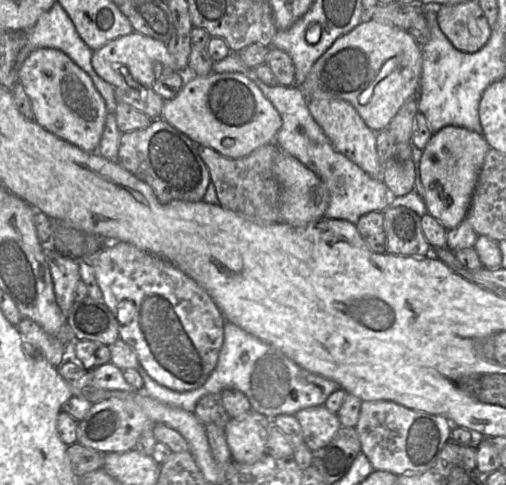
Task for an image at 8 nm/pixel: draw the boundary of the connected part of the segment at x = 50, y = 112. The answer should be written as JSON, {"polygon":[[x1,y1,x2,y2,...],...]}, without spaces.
{"polygon":[[53,48,32,51,18,72,18,84,29,97,39,126,85,152,97,152,107,116,105,102,90,76,66,54]]}

